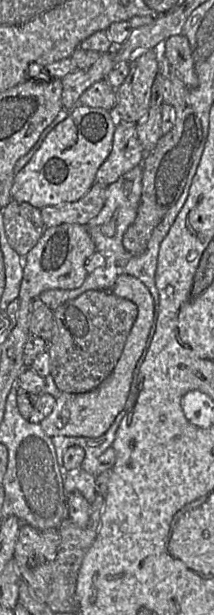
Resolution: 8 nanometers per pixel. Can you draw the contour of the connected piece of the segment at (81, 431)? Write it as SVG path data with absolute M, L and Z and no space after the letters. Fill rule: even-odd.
M129 274L120 275L111 292L121 298L130 300L138 308L137 318L127 336L122 354L112 373L95 389L85 393L61 393L56 400L53 411L39 424L49 436L99 437L114 423L116 417L124 410L130 392L136 367L147 352L155 331L156 306L151 292L137 278Z

